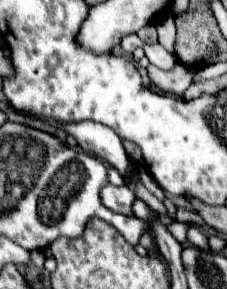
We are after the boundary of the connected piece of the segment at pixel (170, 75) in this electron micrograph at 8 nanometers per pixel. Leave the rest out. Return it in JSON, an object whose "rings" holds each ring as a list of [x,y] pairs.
{"rings":[[[178,61],[174,65],[174,69],[170,69],[170,71],[162,71],[162,69],[154,67],[154,65],[150,65],[148,75],[150,75],[150,79],[154,81],[154,85],[160,91],[182,95],[190,87],[190,83],[192,83],[192,79],[196,75],[196,69],[192,69],[190,65],[184,65],[184,63]]]}

